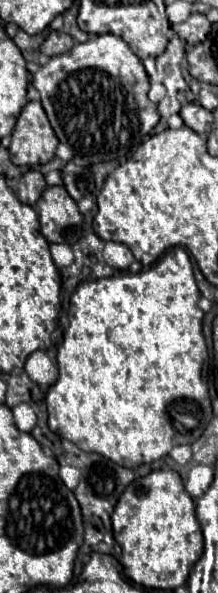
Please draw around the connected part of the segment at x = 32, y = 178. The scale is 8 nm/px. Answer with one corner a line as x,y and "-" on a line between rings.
31,169
27,173
23,173
23,177
19,179
19,187
17,187
17,197
21,203
27,203
27,205
35,205
37,199
41,197
43,189
47,187
45,183
45,177
37,171
37,169

